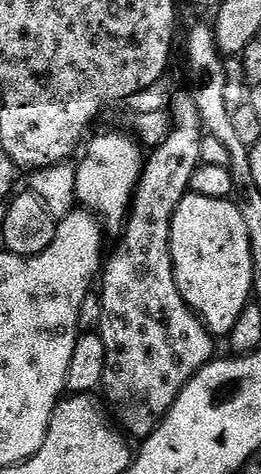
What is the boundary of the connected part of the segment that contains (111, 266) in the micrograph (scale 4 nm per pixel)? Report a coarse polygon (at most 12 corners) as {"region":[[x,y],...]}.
{"region":[[198,104],[168,110],[103,263],[102,398],[146,439],[213,361],[174,276],[172,221],[202,164]]}

